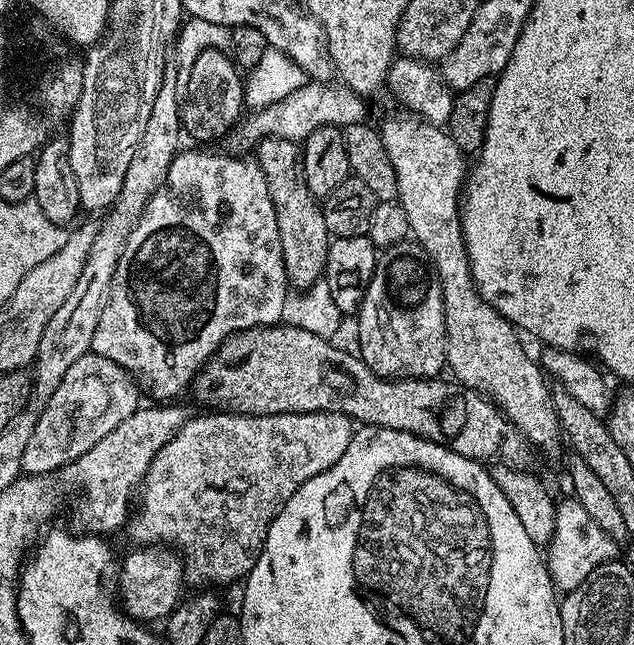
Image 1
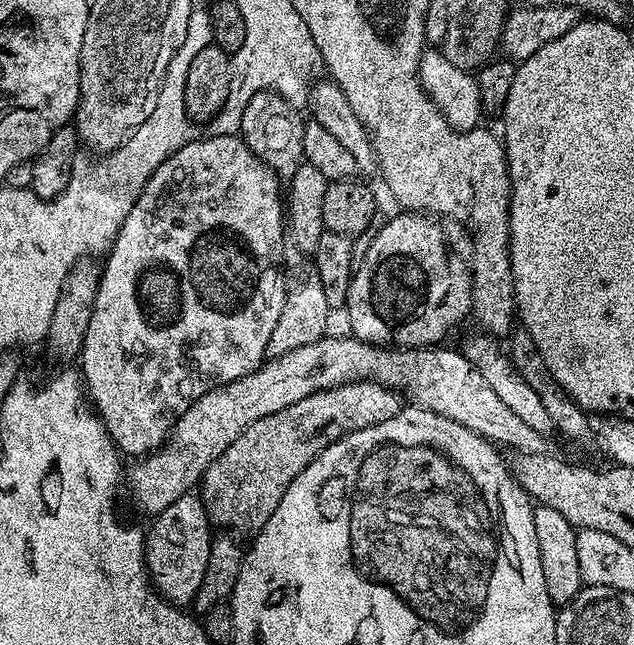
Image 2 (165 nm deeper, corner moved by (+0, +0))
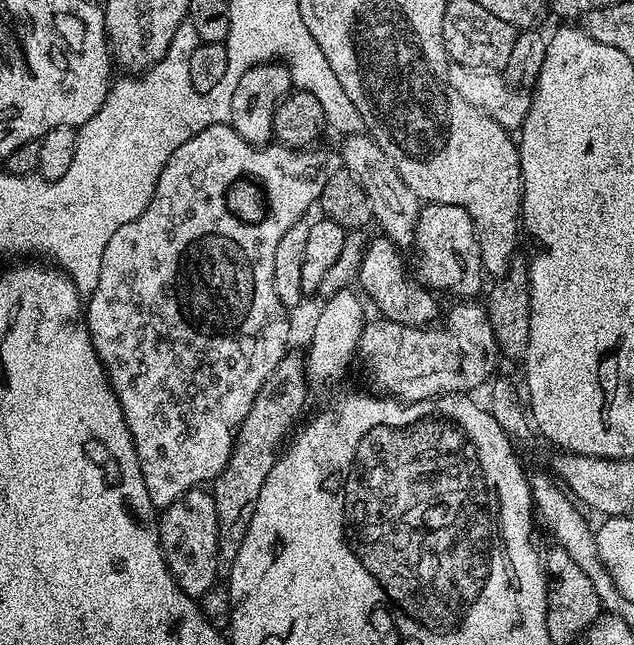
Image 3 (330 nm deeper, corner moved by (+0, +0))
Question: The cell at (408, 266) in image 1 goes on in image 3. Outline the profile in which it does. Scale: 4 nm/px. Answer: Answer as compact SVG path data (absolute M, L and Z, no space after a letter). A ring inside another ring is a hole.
M425 203L416 223L415 252L419 279L429 289L437 293L449 292L456 296L452 298L476 298L479 297L480 287L481 292L485 287L486 273L480 253L480 237L475 222L462 206Z

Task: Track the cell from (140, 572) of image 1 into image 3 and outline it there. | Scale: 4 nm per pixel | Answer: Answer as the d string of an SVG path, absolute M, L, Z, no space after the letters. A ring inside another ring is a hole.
M203 487L192 488L182 498L159 513L160 545L166 566L174 582L193 598L206 594L206 590L217 587L218 569L218 514L211 491Z

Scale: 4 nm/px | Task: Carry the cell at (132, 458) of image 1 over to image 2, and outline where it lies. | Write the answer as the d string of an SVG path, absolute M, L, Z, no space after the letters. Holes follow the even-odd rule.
M323 336L318 342L312 342L306 346L298 346L298 350L290 350L290 354L273 356L265 359L257 371L246 374L229 384L223 384L221 388L212 388L202 398L198 398L180 416L176 417L176 424L166 443L149 452L147 456L137 459L132 469L127 469L126 484L132 487L136 500L149 514L155 514L166 510L170 502L189 495L203 481L204 472L217 458L258 418L266 418L270 414L278 414L278 410L286 410L286 406L294 406L294 402L302 402L302 398L310 398L310 394L316 394L322 390L328 390L334 386L349 384L355 380L373 380L381 384L383 388L391 388L405 397L408 396L417 408L425 408L434 414L442 414L442 418L450 418L470 430L474 430L485 440L491 440L497 446L506 444L517 453L545 451L545 433L534 430L534 426L526 426L512 411L505 406L502 398L494 394L494 389L482 379L482 374L465 358L463 352L455 347L429 346L415 350L393 350L388 346L368 344L364 340L357 340L355 336L330 337Z

